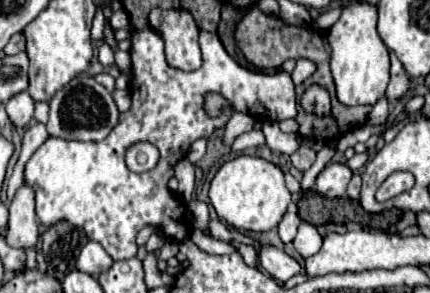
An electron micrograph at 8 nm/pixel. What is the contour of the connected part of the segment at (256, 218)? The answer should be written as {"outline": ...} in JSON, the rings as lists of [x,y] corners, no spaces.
{"outline":[[[238,156],[226,162],[210,184],[210,200],[218,218],[226,220],[240,232],[264,232],[276,228],[286,214],[290,198],[282,170],[268,160],[254,156]]]}

